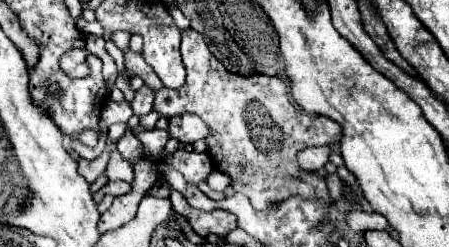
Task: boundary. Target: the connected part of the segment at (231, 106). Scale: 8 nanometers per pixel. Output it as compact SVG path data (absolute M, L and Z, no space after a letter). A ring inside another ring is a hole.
M183 29L181 37L181 55L187 69L185 85L179 89L157 89L153 109L163 117L183 113L199 115L209 127L209 137L205 139L207 155L215 167L231 179L235 191L251 199L253 207L267 209L271 203L291 195L329 199L325 179L301 169L297 153L305 147L338 143L343 137L341 125L329 117L309 115L299 109L291 99L285 79L231 73L209 51L201 33Z

